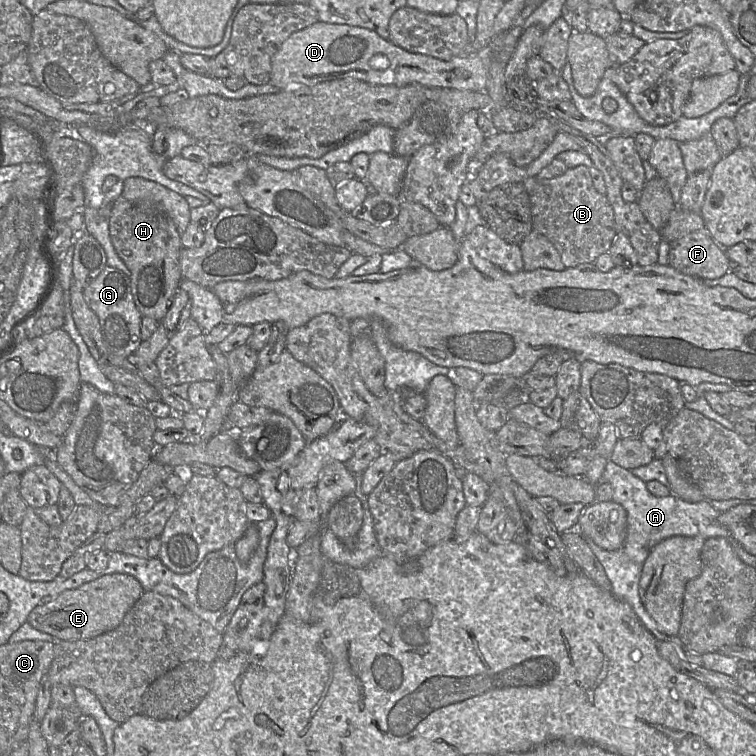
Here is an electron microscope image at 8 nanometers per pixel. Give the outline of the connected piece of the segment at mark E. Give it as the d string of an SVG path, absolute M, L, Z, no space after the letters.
M106 574L76 589L65 590L54 600L35 607L27 621L36 630L61 641L91 639L117 628L143 592L140 582L129 574Z

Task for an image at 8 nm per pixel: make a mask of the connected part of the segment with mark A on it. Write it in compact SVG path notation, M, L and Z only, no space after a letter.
M610 460L602 480L613 487L612 501L622 505L627 511L627 536L623 550L632 561L638 562L642 567L651 549L666 538L701 536L706 540L711 537L732 537L730 531L718 523L717 518L721 512L709 500L689 503L674 495L657 497L649 492L646 482Z

